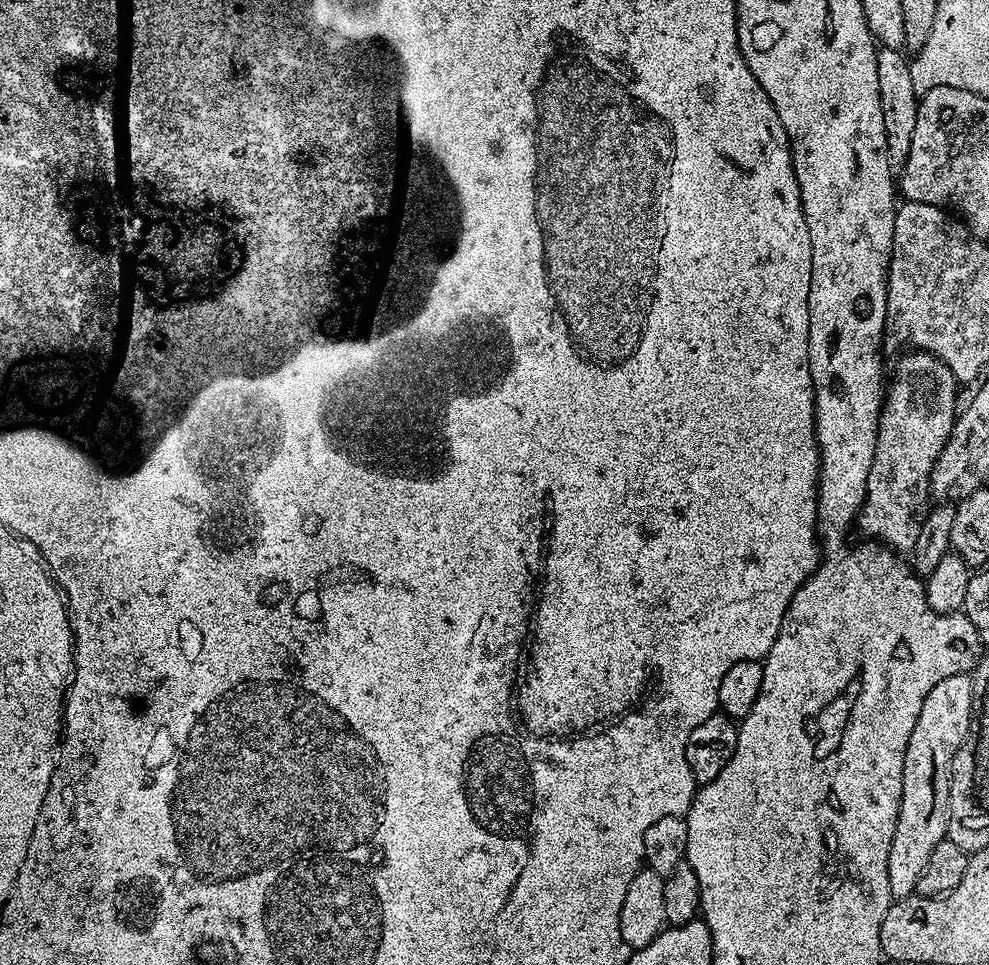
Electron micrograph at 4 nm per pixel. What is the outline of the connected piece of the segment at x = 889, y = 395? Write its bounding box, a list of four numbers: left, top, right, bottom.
[858,350,958,554]

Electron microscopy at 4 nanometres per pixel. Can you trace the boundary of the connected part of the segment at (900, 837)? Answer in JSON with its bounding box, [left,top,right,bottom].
[888,674,973,898]

